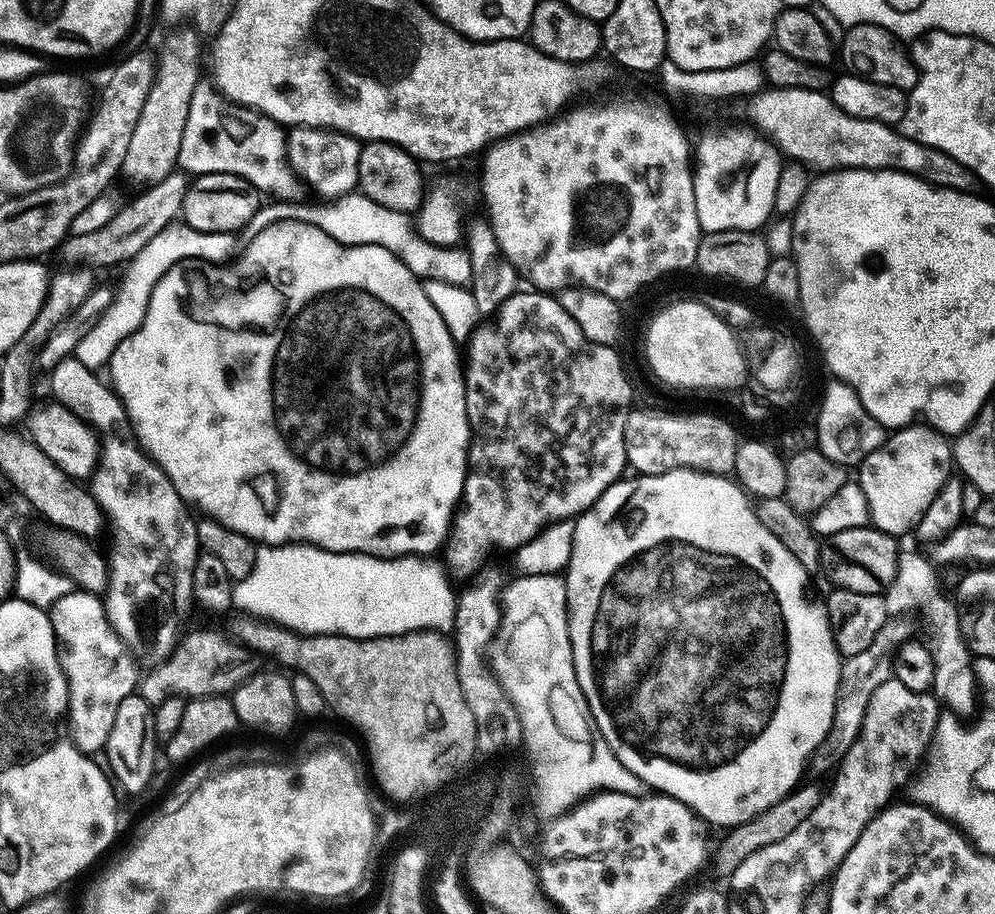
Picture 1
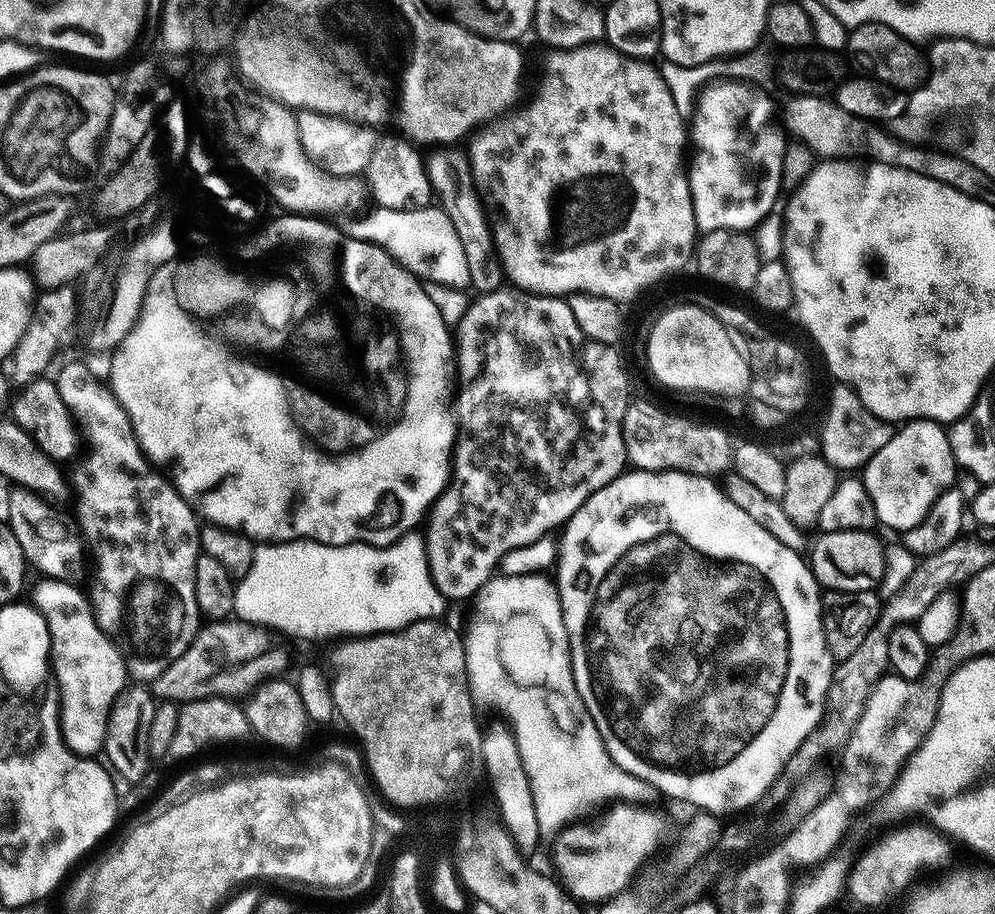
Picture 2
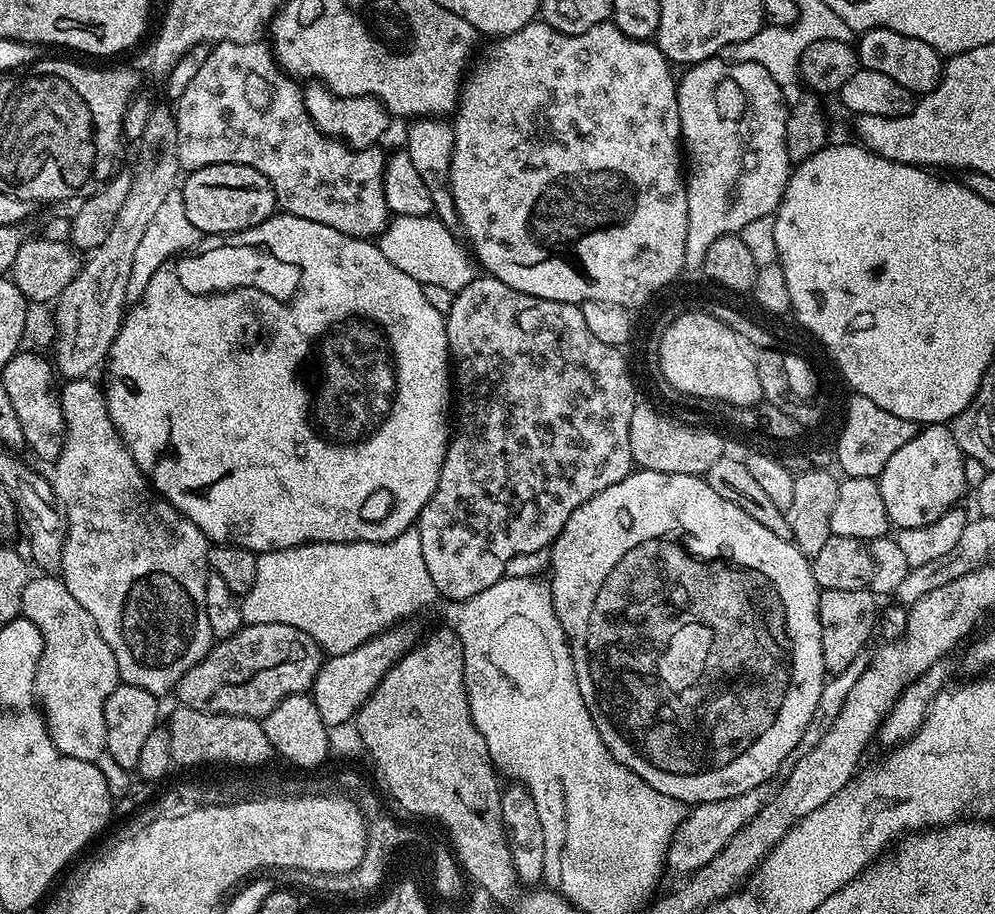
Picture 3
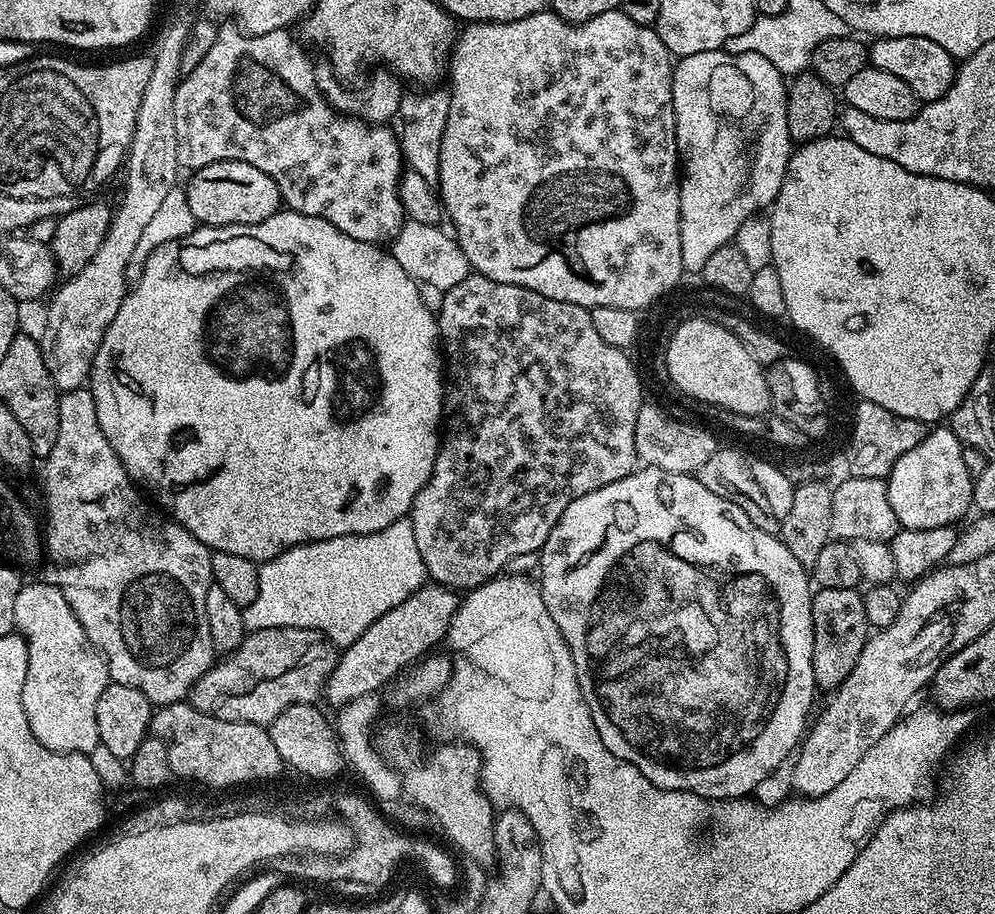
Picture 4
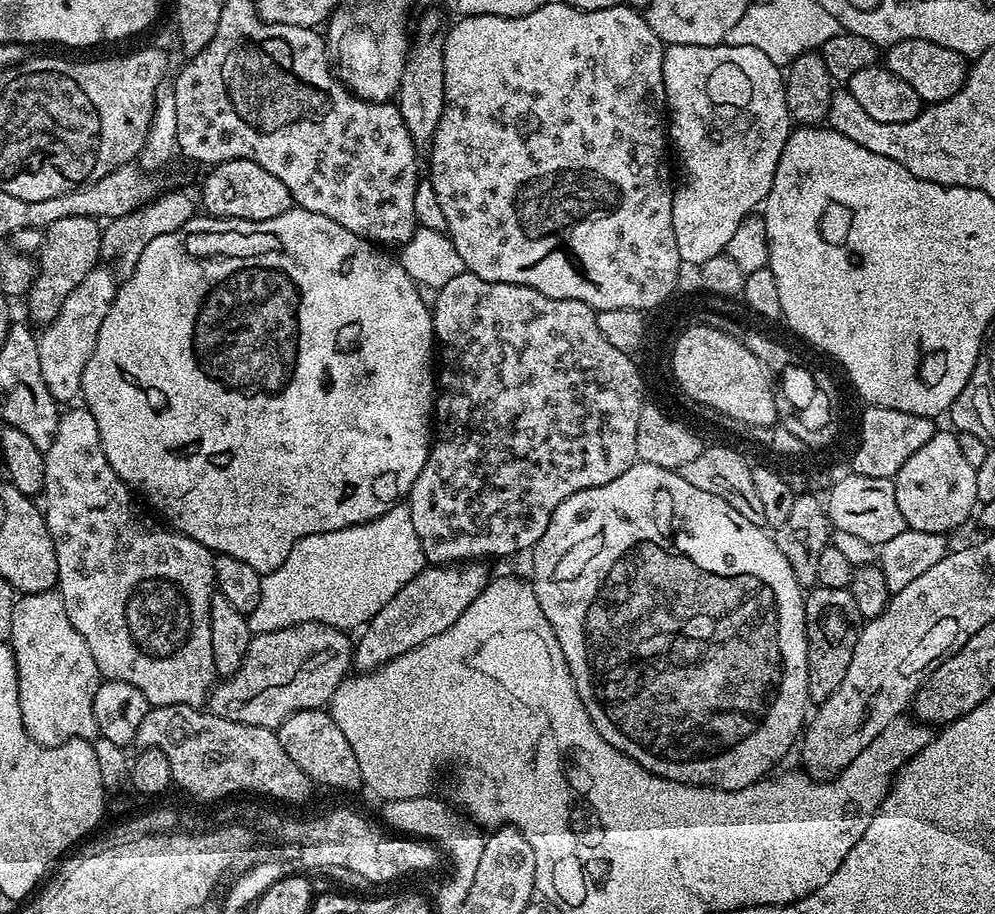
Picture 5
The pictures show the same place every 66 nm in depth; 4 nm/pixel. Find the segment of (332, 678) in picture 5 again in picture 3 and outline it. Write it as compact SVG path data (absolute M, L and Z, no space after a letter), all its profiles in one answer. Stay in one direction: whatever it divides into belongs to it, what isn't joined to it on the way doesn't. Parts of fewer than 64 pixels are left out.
M244 624L233 636L213 643L212 649L182 674L174 696L183 707L206 714L263 718L287 696L307 693L325 659L320 643L294 626Z

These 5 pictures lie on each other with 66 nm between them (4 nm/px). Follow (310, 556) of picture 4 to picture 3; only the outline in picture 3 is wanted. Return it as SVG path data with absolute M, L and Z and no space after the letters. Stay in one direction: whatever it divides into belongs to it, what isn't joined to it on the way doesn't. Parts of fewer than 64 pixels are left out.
M409 530L398 534L398 538L388 540L385 544L371 544L370 542L358 542L357 540L353 544L299 544L296 548L283 548L277 552L265 552L257 555L256 565L258 566L258 574L254 578L254 586L242 597L240 605L240 613L244 619L244 624L269 624L270 622L278 622L286 626L294 626L298 630L310 634L310 638L314 638L319 642L321 648L324 649L328 656L346 654L350 650L362 646L367 640L377 636L379 632L383 632L412 618L408 616L422 611L432 599L437 599L438 596L434 582L430 578L430 570L426 570L426 562L422 558L420 533L416 530Z

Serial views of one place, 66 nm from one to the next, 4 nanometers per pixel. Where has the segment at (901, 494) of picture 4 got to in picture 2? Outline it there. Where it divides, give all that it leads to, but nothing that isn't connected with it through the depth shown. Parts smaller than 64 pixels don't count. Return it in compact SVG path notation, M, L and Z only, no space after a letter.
M910 420L903 425L901 430L893 431L890 442L870 458L870 462L862 469L862 479L870 498L874 502L876 519L881 525L893 528L897 534L909 532L934 506L934 502L946 489L953 487L956 482L958 465L952 447L948 441L945 425L935 420Z

